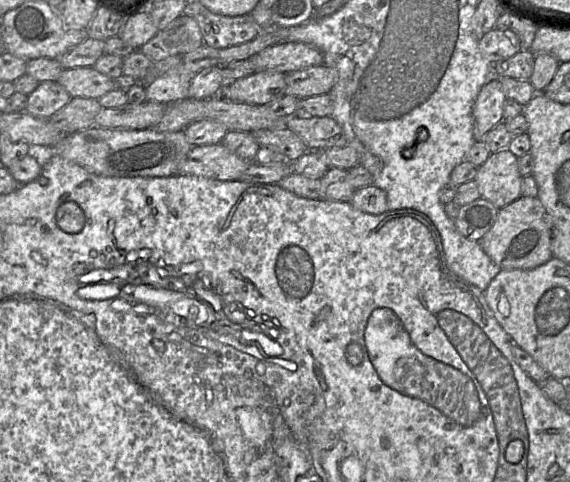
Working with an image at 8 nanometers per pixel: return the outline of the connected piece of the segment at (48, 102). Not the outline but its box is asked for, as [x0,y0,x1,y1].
[27,81,72,119]

